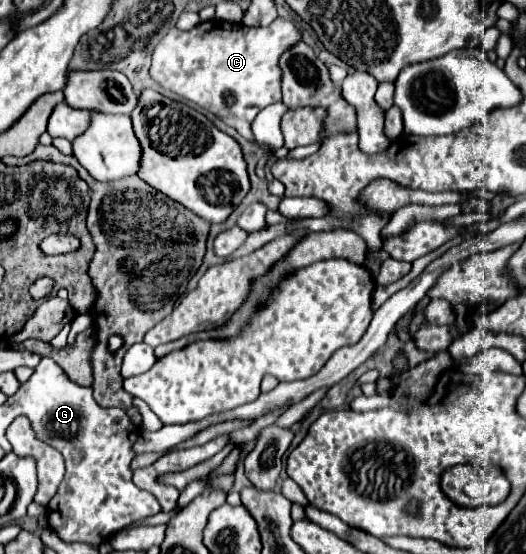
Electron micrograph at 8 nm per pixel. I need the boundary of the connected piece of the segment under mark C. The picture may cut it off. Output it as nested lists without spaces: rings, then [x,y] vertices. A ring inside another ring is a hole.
[[[277,17],[271,25],[267,27],[247,27],[247,25],[229,25],[221,23],[217,19],[199,23],[191,31],[181,31],[181,29],[171,29],[165,39],[155,47],[153,51],[153,61],[149,75],[155,79],[163,89],[169,89],[199,107],[211,111],[217,115],[221,121],[225,121],[229,127],[235,127],[245,139],[251,139],[251,121],[255,115],[265,109],[271,103],[281,101],[281,67],[279,67],[279,57],[293,45],[301,41],[301,31],[291,25],[291,21]]]

